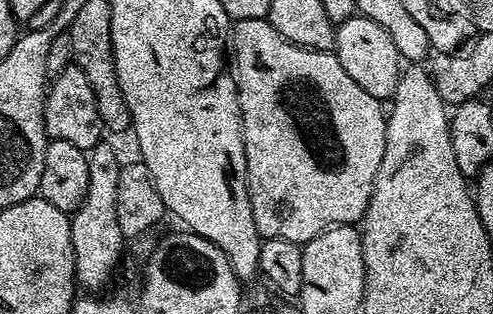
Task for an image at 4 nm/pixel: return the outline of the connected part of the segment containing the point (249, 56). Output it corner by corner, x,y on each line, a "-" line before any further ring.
267,17
239,18
233,23
232,38
233,34
233,69
242,109
246,183
259,234
263,239
279,238
305,244
334,226
361,223
374,191
380,160
384,160
388,114
383,103
368,96
344,72
344,64
340,64
337,54
309,50
284,40

